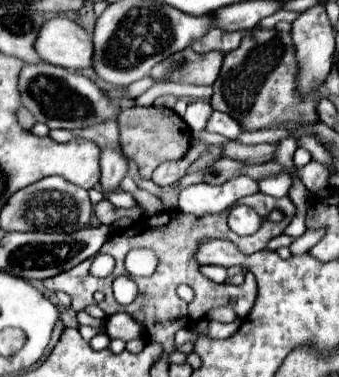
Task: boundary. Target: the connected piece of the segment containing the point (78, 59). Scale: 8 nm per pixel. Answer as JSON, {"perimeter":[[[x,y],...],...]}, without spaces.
{"perimeter":[[[58,16],[44,22],[36,52],[54,66],[82,70],[92,66],[92,36],[74,20]]]}

